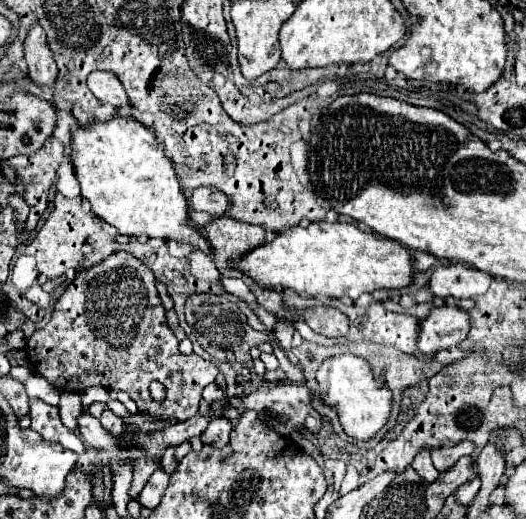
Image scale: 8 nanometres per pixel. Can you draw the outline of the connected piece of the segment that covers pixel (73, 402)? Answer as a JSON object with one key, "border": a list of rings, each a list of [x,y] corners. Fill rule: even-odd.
{"border":[[[62,392],[58,406],[62,423],[72,434],[78,434],[78,418],[80,418],[80,412],[82,412],[82,402],[79,394],[76,392]]]}

